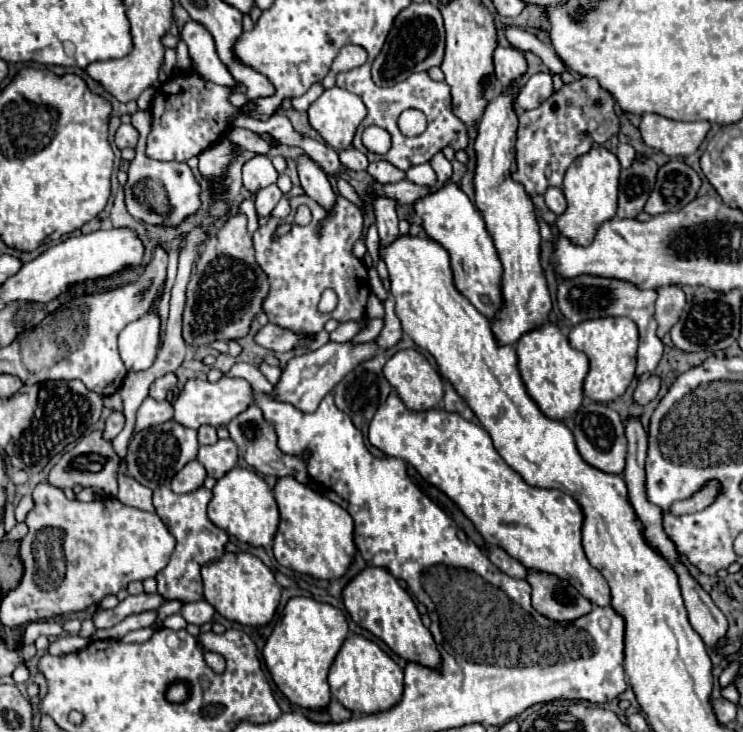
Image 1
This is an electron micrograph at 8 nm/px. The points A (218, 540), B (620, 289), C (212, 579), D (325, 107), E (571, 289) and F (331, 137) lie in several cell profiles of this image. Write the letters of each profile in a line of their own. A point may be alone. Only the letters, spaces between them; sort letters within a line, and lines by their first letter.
A
B E
C
D F

